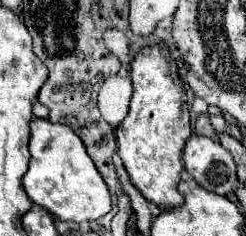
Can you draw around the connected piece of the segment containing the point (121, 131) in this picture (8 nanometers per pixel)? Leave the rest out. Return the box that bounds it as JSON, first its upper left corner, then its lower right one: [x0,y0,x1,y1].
[115,46,191,210]

